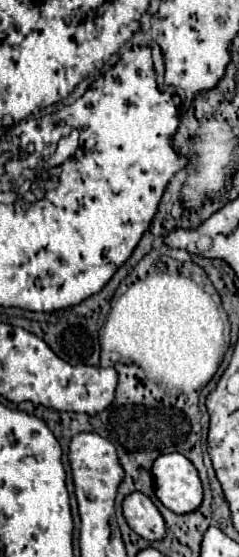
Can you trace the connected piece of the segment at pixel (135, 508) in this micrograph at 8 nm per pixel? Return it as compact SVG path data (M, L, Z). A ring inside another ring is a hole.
M139 491L129 493L123 499L123 515L125 515L129 527L143 539L159 541L165 537L165 531L167 531L165 521L147 495L143 495Z

